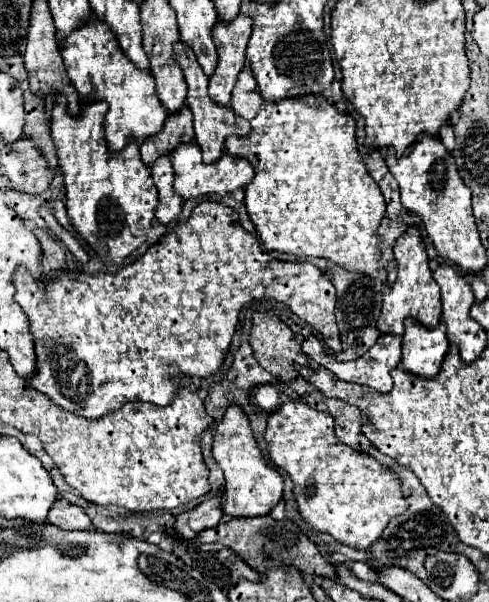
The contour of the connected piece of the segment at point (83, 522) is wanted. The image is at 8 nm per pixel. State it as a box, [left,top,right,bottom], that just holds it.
[48,499,94,529]

